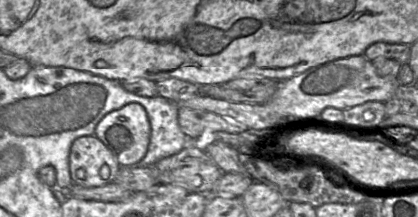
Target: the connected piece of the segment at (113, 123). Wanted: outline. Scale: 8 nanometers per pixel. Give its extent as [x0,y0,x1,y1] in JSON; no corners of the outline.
[94,103,151,167]

